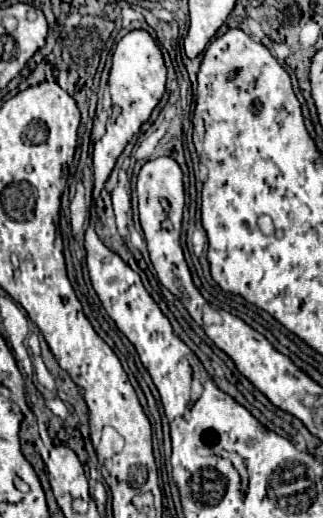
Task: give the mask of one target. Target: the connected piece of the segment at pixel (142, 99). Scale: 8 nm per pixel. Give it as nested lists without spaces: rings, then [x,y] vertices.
[[[133,30],[133,32],[125,34],[121,38],[121,42],[115,46],[111,62],[113,62],[113,66],[111,66],[111,74],[109,74],[109,92],[111,92],[113,106],[119,108],[119,114],[115,120],[107,122],[103,138],[93,144],[95,182],[92,197],[94,201],[100,197],[105,182],[107,182],[117,158],[121,156],[123,148],[141,130],[141,126],[149,120],[151,112],[157,108],[157,104],[161,102],[161,98],[165,94],[167,72],[165,72],[165,64],[163,64],[163,54],[149,32]]]

